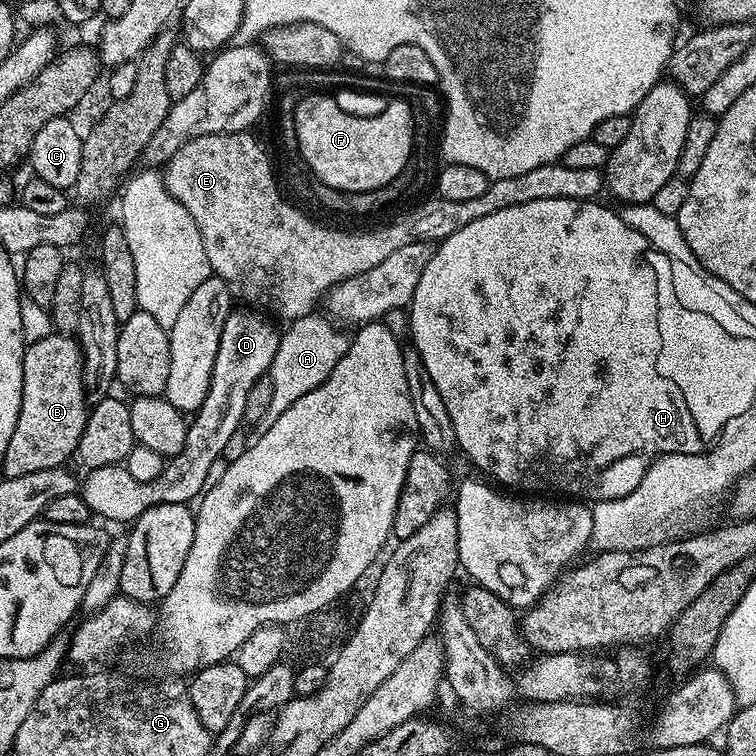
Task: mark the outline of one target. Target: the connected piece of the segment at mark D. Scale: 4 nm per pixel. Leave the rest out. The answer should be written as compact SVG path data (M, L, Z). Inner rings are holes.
M233 310L222 326L222 338L218 346L218 358L214 358L214 374L210 378L210 390L194 419L189 423L186 446L165 463L164 472L154 482L138 482L130 478L130 470L124 464L91 469L82 480L82 495L86 506L104 520L117 520L131 525L146 510L159 504L191 505L205 491L208 475L226 450L226 442L235 432L241 431L246 393L258 378L272 367L272 359L280 345L281 333L267 320L260 310Z

